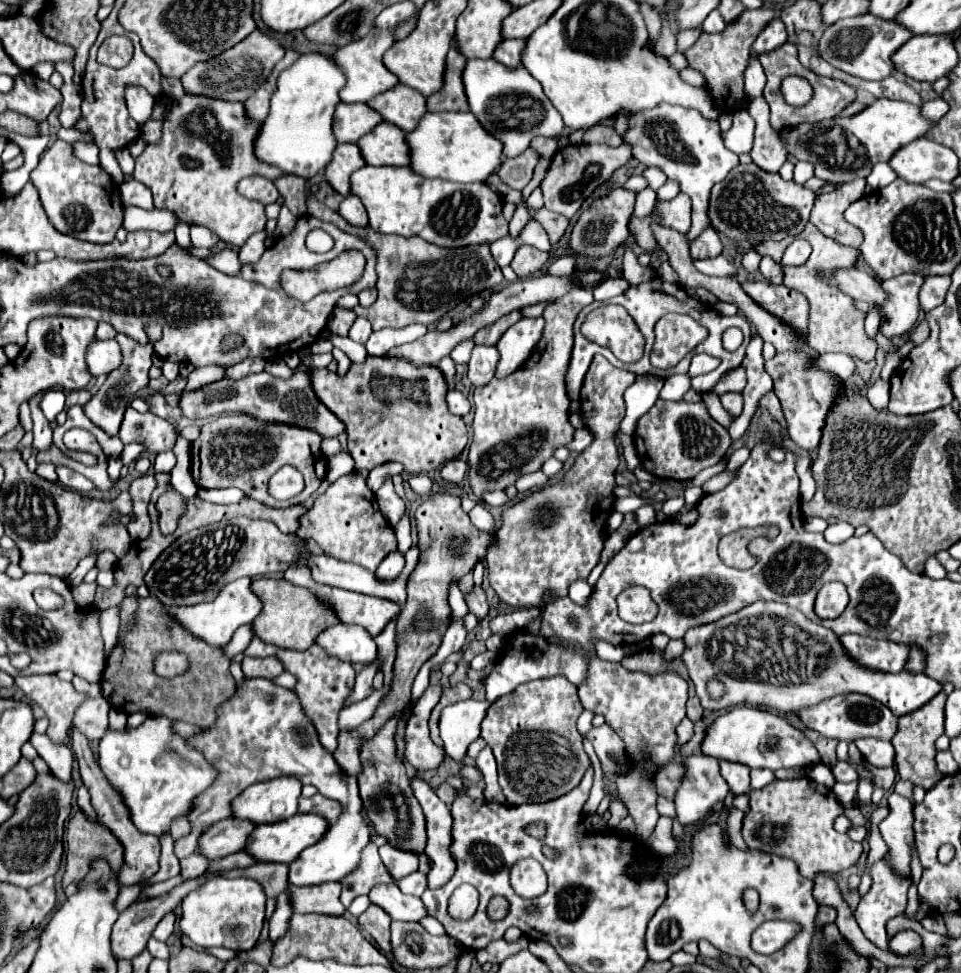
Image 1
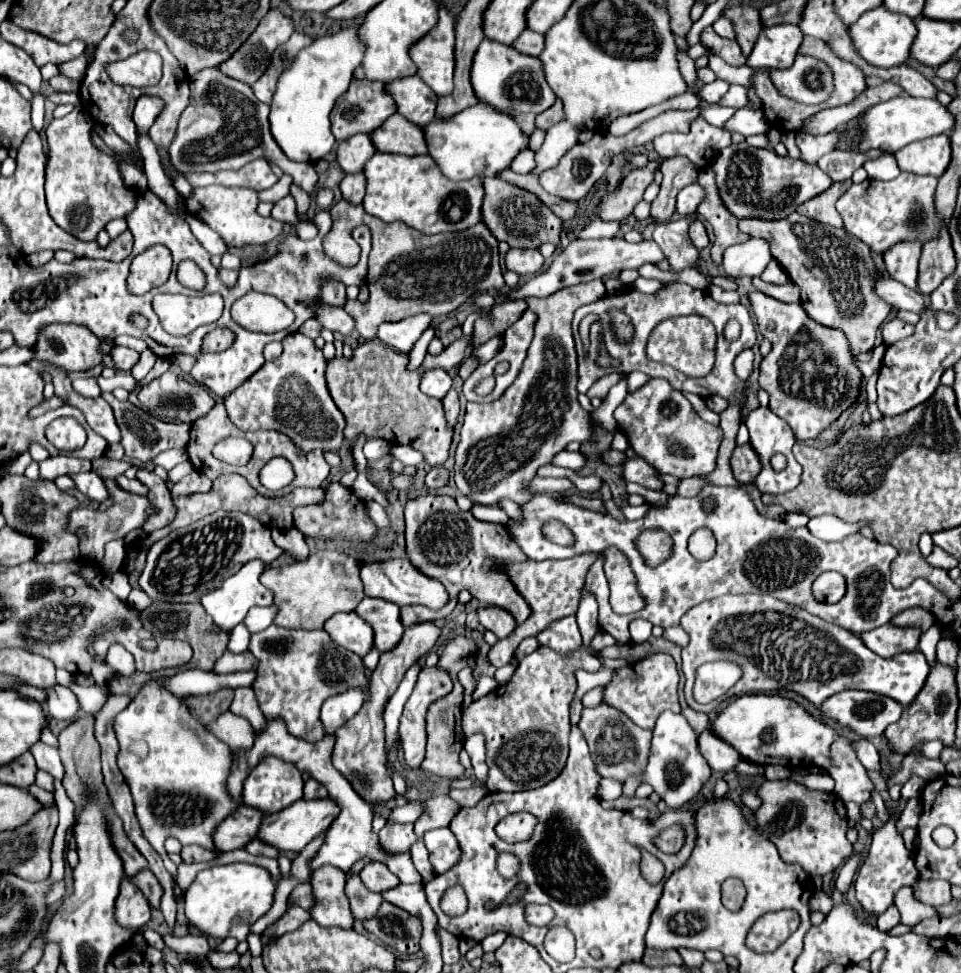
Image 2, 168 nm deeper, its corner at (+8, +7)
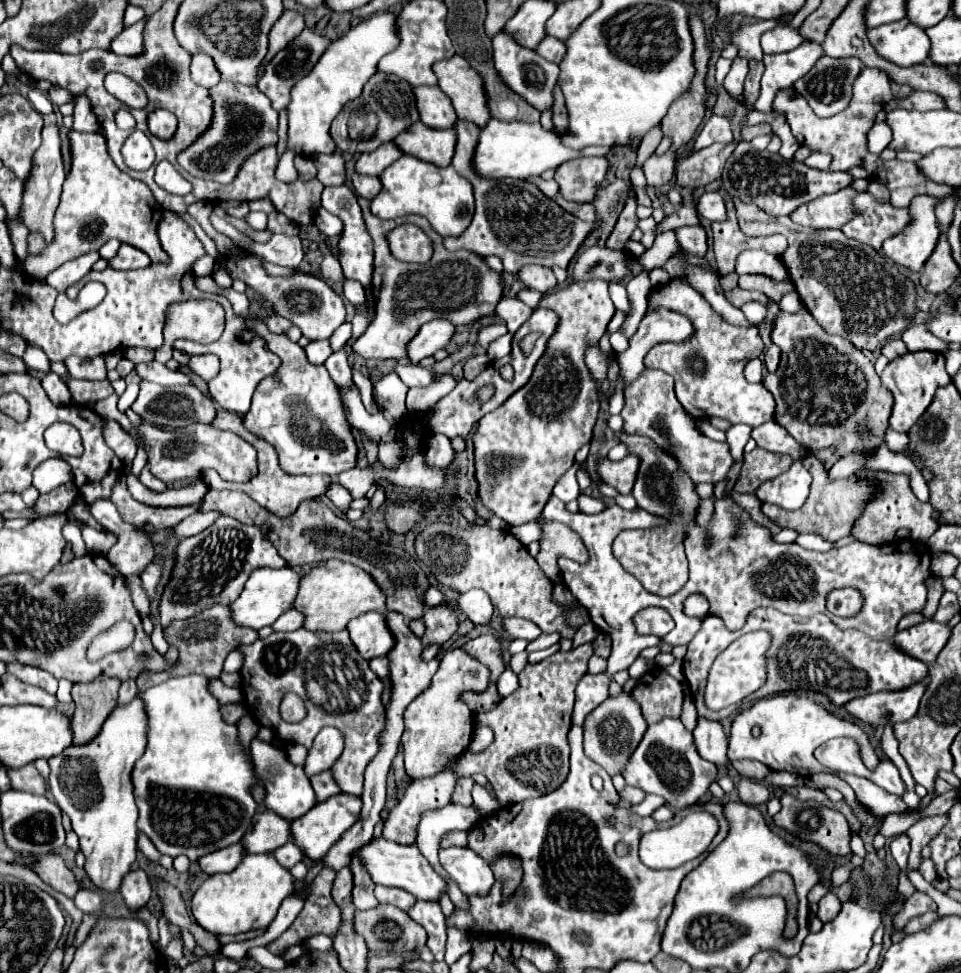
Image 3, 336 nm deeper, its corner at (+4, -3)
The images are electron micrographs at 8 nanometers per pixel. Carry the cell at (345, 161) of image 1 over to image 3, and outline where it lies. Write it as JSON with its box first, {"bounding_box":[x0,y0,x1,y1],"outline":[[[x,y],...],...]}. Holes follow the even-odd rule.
{"bounding_box":[356,142,402,176],"outline":[[[386,142],[384,146],[378,146],[378,150],[360,154],[360,158],[356,160],[356,172],[366,176],[380,176],[400,156],[402,152],[394,146],[394,142]]]}

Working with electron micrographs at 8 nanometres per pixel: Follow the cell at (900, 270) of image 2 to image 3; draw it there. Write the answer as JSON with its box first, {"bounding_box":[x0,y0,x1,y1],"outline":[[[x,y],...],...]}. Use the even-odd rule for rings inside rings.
{"bounding_box":[882,196,940,272],"outline":[[[916,196],[912,206],[912,226],[904,230],[904,234],[896,234],[896,238],[888,238],[882,246],[884,254],[898,266],[904,266],[912,272],[920,272],[928,256],[932,254],[936,240],[940,236],[938,222],[934,216],[936,198],[930,196]]]}

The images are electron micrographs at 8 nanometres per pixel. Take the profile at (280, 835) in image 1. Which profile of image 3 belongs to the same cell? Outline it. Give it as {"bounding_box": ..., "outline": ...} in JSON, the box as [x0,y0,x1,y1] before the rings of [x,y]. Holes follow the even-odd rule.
{"bounding_box":[290,792,362,860],"outline":[[[340,792],[338,796],[332,796],[326,802],[316,804],[302,818],[292,820],[290,822],[290,840],[302,850],[302,854],[306,858],[318,860],[328,852],[328,848],[336,842],[336,838],[340,838],[340,834],[344,830],[348,830],[348,826],[352,826],[356,822],[356,818],[360,816],[360,808],[362,808],[362,802],[360,802],[358,796]]]}

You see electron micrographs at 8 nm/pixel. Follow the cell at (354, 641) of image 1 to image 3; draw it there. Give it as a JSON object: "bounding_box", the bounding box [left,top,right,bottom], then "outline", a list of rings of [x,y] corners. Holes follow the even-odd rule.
{"bounding_box":[346,612,394,660],"outline":[[[368,612],[348,622],[346,626],[352,644],[360,652],[364,660],[372,660],[376,656],[384,656],[392,646],[394,638],[384,622],[384,614]]]}

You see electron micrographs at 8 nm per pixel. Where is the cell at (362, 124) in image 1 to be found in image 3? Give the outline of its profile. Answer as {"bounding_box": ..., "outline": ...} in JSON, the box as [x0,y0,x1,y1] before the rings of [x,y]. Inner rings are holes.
{"bounding_box":[330,72,418,154],"outline":[[[376,72],[366,84],[362,94],[348,102],[342,112],[334,118],[330,136],[334,138],[340,152],[350,154],[362,154],[376,150],[380,144],[394,140],[402,130],[406,130],[412,122],[418,120],[416,114],[416,100],[412,94],[412,88],[406,82],[400,82],[400,78],[392,78],[388,74]]]}

